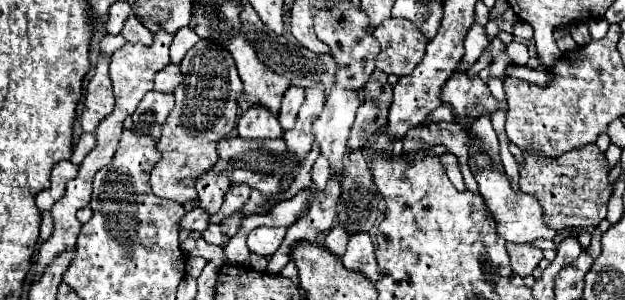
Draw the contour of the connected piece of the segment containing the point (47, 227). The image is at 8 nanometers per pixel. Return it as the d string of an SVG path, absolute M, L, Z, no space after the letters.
M43 211L43 223L41 223L41 243L43 241L47 241L49 237L51 237L51 233L53 233L53 217L51 217L51 213L49 211Z

